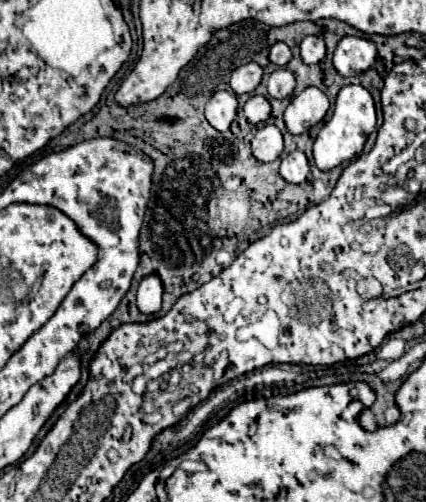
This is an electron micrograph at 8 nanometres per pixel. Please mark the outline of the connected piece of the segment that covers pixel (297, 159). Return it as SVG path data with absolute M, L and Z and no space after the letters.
M294 150L286 158L282 158L280 176L286 182L290 182L290 184L302 184L302 182L306 182L308 172L310 172L310 166L308 166L308 160L306 160L304 152Z

